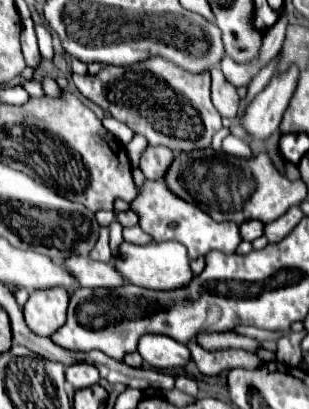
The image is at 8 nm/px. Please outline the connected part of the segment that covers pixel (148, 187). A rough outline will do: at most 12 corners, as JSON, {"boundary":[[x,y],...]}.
{"boundary":[[145,180],[131,210],[155,242],[181,242],[191,260],[233,254],[237,224],[215,222]]}

